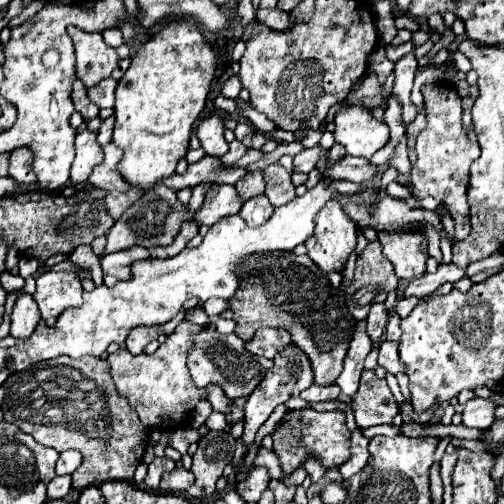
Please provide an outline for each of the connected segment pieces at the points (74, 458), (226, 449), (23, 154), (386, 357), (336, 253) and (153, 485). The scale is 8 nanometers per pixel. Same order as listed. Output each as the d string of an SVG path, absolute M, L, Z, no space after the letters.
M62 451L60 459L56 463L56 475L66 475L66 473L74 473L78 469L78 465L82 463L82 455L80 451Z
M208 431L202 441L198 443L198 451L194 453L194 463L192 463L192 473L196 477L196 481L192 483L192 487L188 487L188 495L194 497L194 499L200 499L200 497L210 497L216 489L216 481L222 477L224 473L224 467L232 463L232 455L234 455L234 449L236 449L236 439L228 433L228 431Z
M26 147L12 151L10 155L10 177L16 179L18 183L32 185L36 183L36 173L32 171L32 151Z
M392 341L380 343L378 365L382 365L388 373L394 373L394 375L404 373L404 363L400 363L400 355L398 355L398 343L392 343Z
M332 199L316 215L312 239L308 239L308 257L324 271L342 271L348 255L356 247L356 223L344 215L344 207Z
M156 457L150 465L148 465L148 475L144 479L144 487L148 489L158 489L158 483L160 483L160 477L164 471L172 471L176 467L176 463L168 457Z

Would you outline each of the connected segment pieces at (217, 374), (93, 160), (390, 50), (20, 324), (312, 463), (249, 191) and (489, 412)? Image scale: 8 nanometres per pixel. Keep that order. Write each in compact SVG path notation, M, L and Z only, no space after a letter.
M206 329L192 337L192 351L188 351L188 369L196 387L206 387L208 383L216 383L226 391L228 399L248 397L256 389L256 385L264 379L270 367L272 361L248 353L244 349L244 341L236 337L236 333L222 335L216 329Z
M88 129L78 133L76 135L76 157L72 163L70 181L84 183L88 179L88 175L92 173L92 169L102 163L102 159L104 159L104 155L102 155L102 147L96 141L96 133L88 131Z
M408 41L408 43L404 43L404 45L386 45L386 57L392 61L392 63L396 63L398 59L402 59L402 55L404 53L410 53L410 51L414 51L414 47L412 47L412 43Z
M20 293L14 303L14 311L12 311L10 335L20 337L20 339L30 337L34 333L38 321L40 321L40 311L38 311L36 301L28 293Z
M308 457L308 459L304 461L304 469L308 471L312 483L318 483L318 479L326 473L326 469L324 469L322 463L320 463L320 459L316 459L316 457Z
M254 171L254 173L248 173L248 175L244 175L238 183L236 183L236 189L238 189L238 193L244 197L244 201L246 199L250 199L250 197L254 197L254 195L260 195L260 193L264 193L264 175L262 175L262 171Z
M474 397L464 407L462 423L466 427L474 427L474 429L486 431L492 425L492 421L494 421L494 409L496 409L496 403L492 399Z

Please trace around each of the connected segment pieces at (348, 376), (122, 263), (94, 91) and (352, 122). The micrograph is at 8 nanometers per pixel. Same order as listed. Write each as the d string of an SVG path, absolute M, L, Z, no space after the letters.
M360 321L356 327L356 333L354 333L354 339L350 343L350 349L346 353L344 369L336 381L336 385L342 389L344 397L352 397L356 393L358 379L364 371L364 359L370 353L372 345L374 343L372 343L372 339L368 339L368 333L366 333L366 321Z
M136 245L124 251L116 251L112 255L102 257L102 271L104 271L104 285L112 287L120 279L130 279L130 265L136 259L148 259L148 249Z
M112 77L100 81L96 87L88 89L88 97L92 103L96 103L100 109L104 107L114 107L114 91L116 91L116 81Z
M342 107L334 115L334 137L342 143L348 155L370 159L378 149L382 149L390 137L386 123L380 123L372 117L366 107Z

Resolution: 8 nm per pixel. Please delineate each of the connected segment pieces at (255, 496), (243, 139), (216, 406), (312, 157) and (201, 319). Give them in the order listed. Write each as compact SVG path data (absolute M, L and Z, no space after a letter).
M254 467L244 481L236 483L236 491L244 501L258 501L262 491L268 487L270 473L264 467Z
M238 123L238 127L234 129L234 135L236 135L236 139L238 139L240 143L244 143L246 147L250 147L250 139L252 139L252 135L254 135L254 129L252 129L252 125L248 125L248 123Z
M212 385L206 387L206 399L210 401L212 409L214 409L214 411L220 411L220 413L228 413L228 407L230 407L230 403L232 403L232 401L226 399L224 391L220 391L218 387L212 387Z
M316 145L316 147L312 147L312 149L300 151L300 153L294 157L294 171L298 171L298 173L310 173L310 171L316 167L316 161L318 161L318 157L320 157L322 151L324 151L324 149L322 149L320 145Z
M195 306L186 312L185 319L200 326L208 326L210 324L209 318L204 309Z

